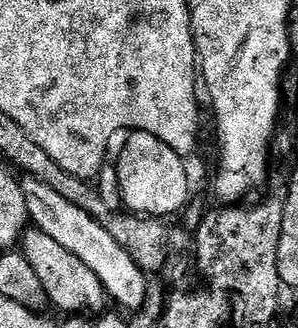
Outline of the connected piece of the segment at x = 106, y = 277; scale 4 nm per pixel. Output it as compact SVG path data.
M23 177L21 179L22 191L24 192L24 202L28 204L28 216L30 222L35 226L35 229L47 233L52 237L52 240L59 242L59 245L63 245L68 252L72 255L79 257L81 261L88 268L91 268L92 272L95 272L96 276L100 277L101 282L105 286L107 295L116 303L121 309L128 312L136 312L139 310L146 299L147 292L150 287L147 273L142 270L134 260L129 256L128 252L124 251L124 248L120 244L116 243L116 240L109 235L108 230L99 224L94 217L89 216L88 212L84 212L82 208L77 208L76 204L71 204L64 196L57 195L52 188L48 187L48 184L43 184L35 178Z

